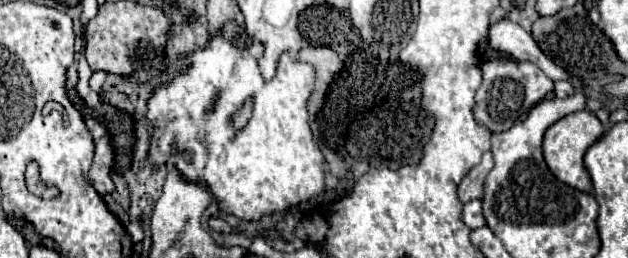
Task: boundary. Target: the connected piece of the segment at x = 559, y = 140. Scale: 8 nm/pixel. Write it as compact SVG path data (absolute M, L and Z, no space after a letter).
M582 110L582 112L572 112L564 118L560 118L556 124L552 124L546 134L544 134L544 144L542 144L542 152L544 152L544 160L550 168L550 172L564 184L576 188L576 190L582 190L582 192L592 192L592 182L590 182L590 176L586 174L586 168L584 168L584 152L588 150L588 146L592 142L596 142L600 136L604 134L604 128L600 124L600 120L588 112L588 110Z

